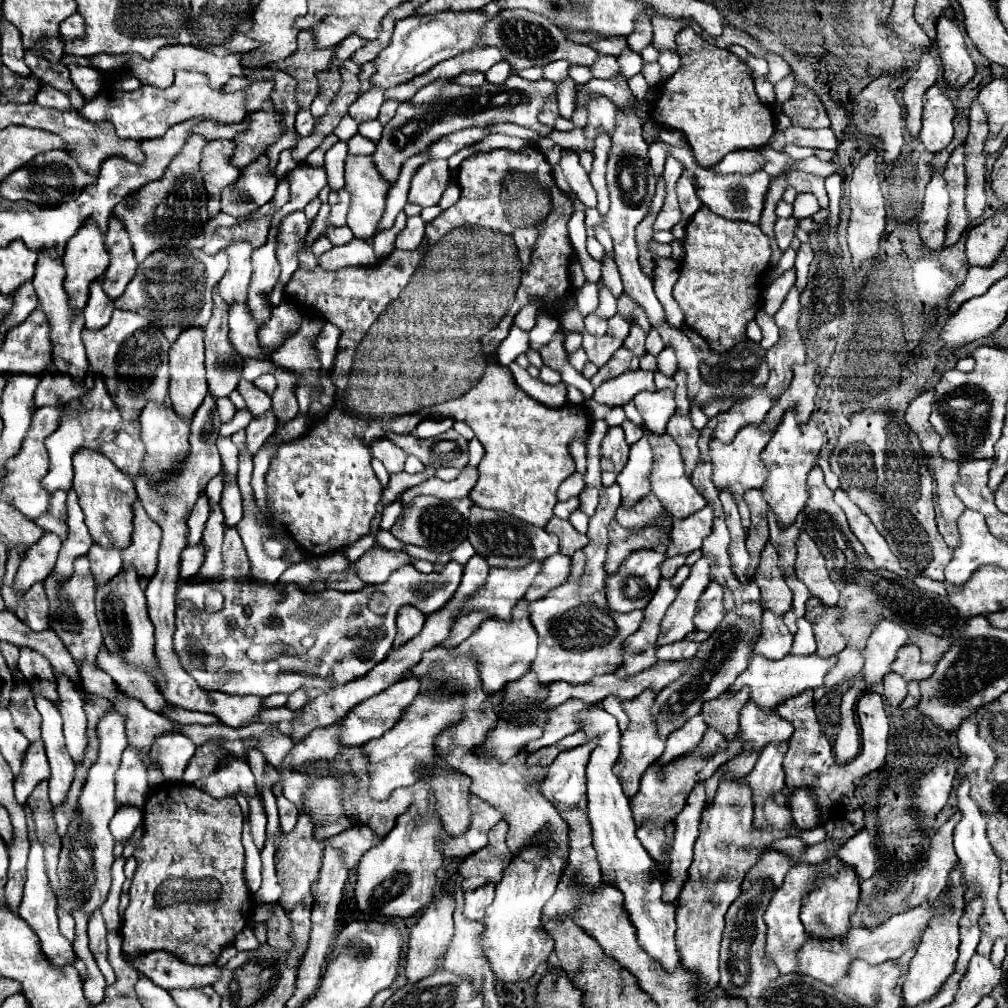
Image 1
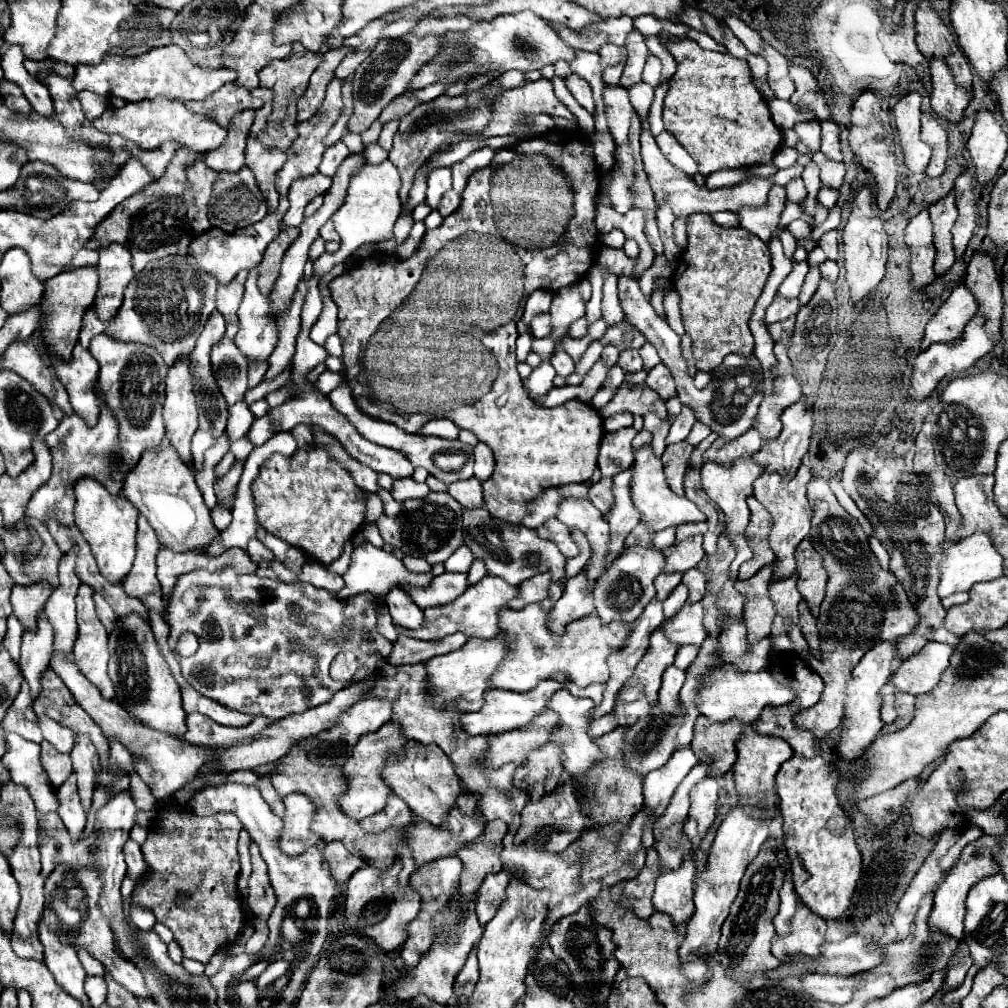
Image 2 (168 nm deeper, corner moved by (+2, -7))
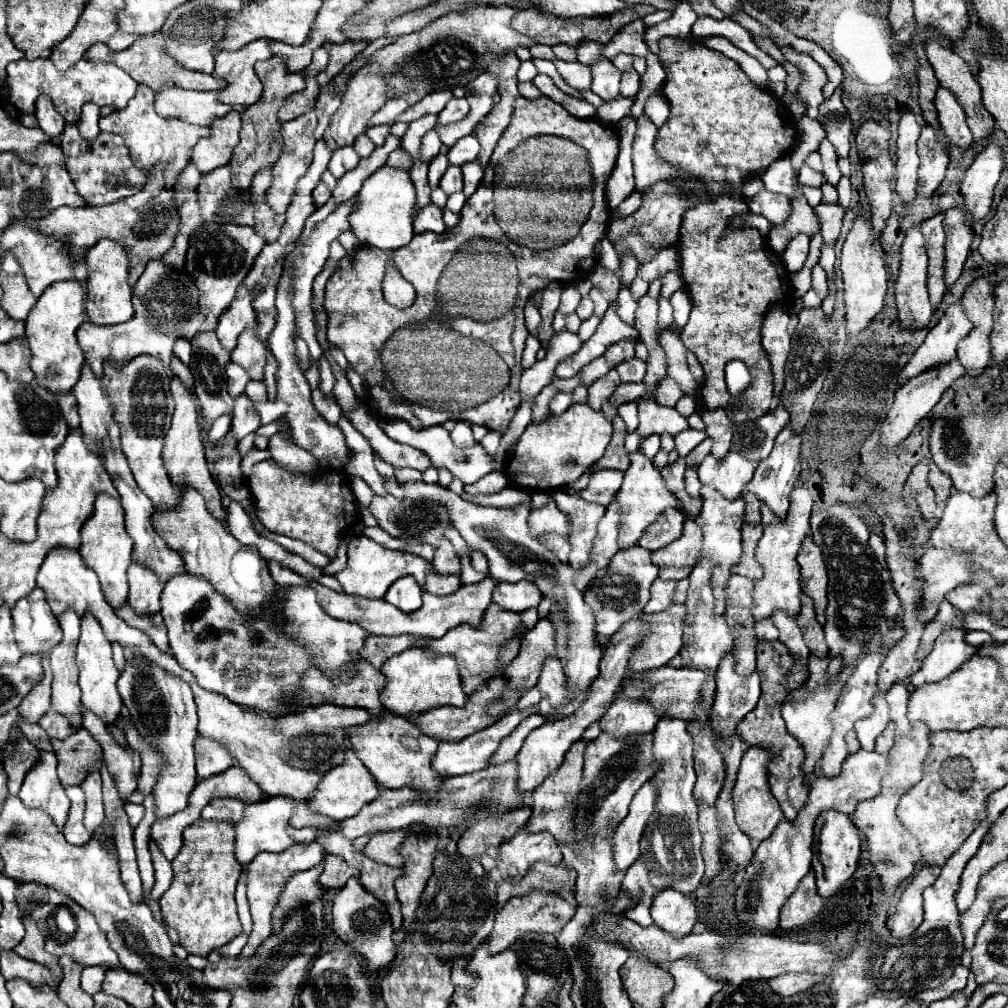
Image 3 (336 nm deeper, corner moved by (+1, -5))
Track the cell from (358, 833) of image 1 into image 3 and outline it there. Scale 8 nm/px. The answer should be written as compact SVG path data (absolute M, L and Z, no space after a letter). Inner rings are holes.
M325 853L325 859L323 859L323 873L319 875L319 883L325 885L325 887L333 887L333 889L341 889L349 877L355 877L359 875L357 873L357 867L349 865L343 857L337 857L337 855L331 855L331 853Z

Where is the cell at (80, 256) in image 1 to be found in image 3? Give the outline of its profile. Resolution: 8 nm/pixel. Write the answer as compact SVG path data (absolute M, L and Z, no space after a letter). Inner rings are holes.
M57 281L43 291L43 295L37 299L37 305L25 319L25 335L29 339L29 347L33 353L31 369L39 385L53 393L71 391L81 375L85 357L75 333L77 327L87 319L85 301L87 289L79 281Z

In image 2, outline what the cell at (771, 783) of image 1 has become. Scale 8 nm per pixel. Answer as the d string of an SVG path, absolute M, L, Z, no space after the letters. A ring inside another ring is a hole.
M742 807L734 809L728 813L724 823L717 830L713 845L708 857L708 865L704 873L700 875L696 883L696 893L694 893L694 903L696 903L696 913L686 925L686 937L678 949L680 955L680 971L684 973L686 979L696 983L698 987L704 985L710 979L710 969L706 957L712 957L718 951L718 939L720 939L720 929L722 923L726 921L730 913L730 905L736 899L740 879L744 875L746 865L756 857L760 851L762 843L771 837L778 841L783 840L783 819L779 809L777 815L772 819L750 819Z

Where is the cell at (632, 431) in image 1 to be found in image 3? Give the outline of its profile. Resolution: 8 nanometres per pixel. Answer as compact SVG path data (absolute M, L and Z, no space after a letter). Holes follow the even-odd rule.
M649 435L649 437L641 439L639 451L643 451L649 459L653 459L653 457L655 457L655 453L659 451L659 435Z

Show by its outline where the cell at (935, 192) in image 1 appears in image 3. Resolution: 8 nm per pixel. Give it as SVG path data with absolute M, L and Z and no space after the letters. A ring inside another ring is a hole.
M911 227L905 233L905 241L901 247L901 267L899 267L899 277L895 283L895 299L897 299L897 309L899 309L899 319L903 325L911 327L925 327L931 321L933 309L929 303L929 293L927 293L927 249L925 249L925 237L921 233L921 227Z

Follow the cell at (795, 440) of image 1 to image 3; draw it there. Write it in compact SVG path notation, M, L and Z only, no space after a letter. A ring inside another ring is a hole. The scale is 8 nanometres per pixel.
M797 481L793 493L791 493L791 507L787 511L787 517L777 517L767 505L761 507L761 517L763 517L763 537L759 539L759 545L755 549L757 561L763 565L763 579L755 583L755 593L753 593L753 617L763 619L773 613L773 609L787 609L791 613L799 613L799 595L801 595L801 581L799 581L799 565L795 561L801 541L805 535L811 531L809 517L813 509L813 499L809 493L809 487L801 481Z

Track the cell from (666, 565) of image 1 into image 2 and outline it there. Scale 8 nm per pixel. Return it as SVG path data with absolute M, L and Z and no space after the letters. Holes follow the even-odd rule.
M662 573L656 577L654 585L656 585L656 599L658 601L664 601L668 599L668 595L676 589L676 585L682 581L682 575L676 573L676 575L668 575L668 573Z

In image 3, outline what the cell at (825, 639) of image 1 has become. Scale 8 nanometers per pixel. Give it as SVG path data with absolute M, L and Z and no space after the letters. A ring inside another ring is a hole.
M801 593L801 611L797 615L797 623L803 631L803 639L805 639L807 647L811 649L811 653L817 657L825 657L827 645L823 639L823 627L817 623L815 611L813 611L813 601L805 593Z

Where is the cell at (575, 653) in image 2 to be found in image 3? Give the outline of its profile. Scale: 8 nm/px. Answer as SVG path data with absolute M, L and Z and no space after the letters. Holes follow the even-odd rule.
M491 603L489 609L485 611L485 617L481 621L479 629L473 629L469 625L459 625L457 629L451 629L445 633L441 639L429 639L427 645L417 645L421 649L433 649L439 653L451 653L457 657L459 669L461 669L461 679L463 679L463 689L467 695L471 695L475 689L485 685L491 677L505 677L505 667L499 661L499 651L505 647L511 639L519 637L523 639L527 633L527 627L521 621L521 613L509 613L501 609L497 603Z

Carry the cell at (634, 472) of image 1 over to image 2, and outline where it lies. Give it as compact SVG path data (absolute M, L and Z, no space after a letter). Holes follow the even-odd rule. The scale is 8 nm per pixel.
M622 471L614 477L614 507L606 515L610 523L610 545L608 545L608 557L606 567L624 551L624 541L628 533L640 523L640 513L636 511L632 497L630 497L630 477L632 471Z

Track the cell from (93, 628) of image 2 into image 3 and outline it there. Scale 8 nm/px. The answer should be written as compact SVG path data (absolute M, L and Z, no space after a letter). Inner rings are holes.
M85 611L85 615L81 617L81 637L77 643L77 667L79 667L79 687L83 691L81 703L93 713L97 713L109 725L111 721L117 719L121 711L121 697L115 685L119 677L119 669L113 663L111 643L107 641L99 621L91 615L91 611Z

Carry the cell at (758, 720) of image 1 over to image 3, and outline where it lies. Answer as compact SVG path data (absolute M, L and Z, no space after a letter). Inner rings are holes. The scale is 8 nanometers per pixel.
M751 745L745 755L743 755L743 761L741 761L741 767L737 771L737 781L735 781L735 787L733 787L733 805L735 805L735 821L739 825L739 829L749 835L751 839L755 841L763 841L767 839L773 829L777 827L777 823L783 819L783 811L777 803L777 799L773 797L771 789L769 789L769 761L773 759L773 751L771 749L765 749L765 747L755 747Z

